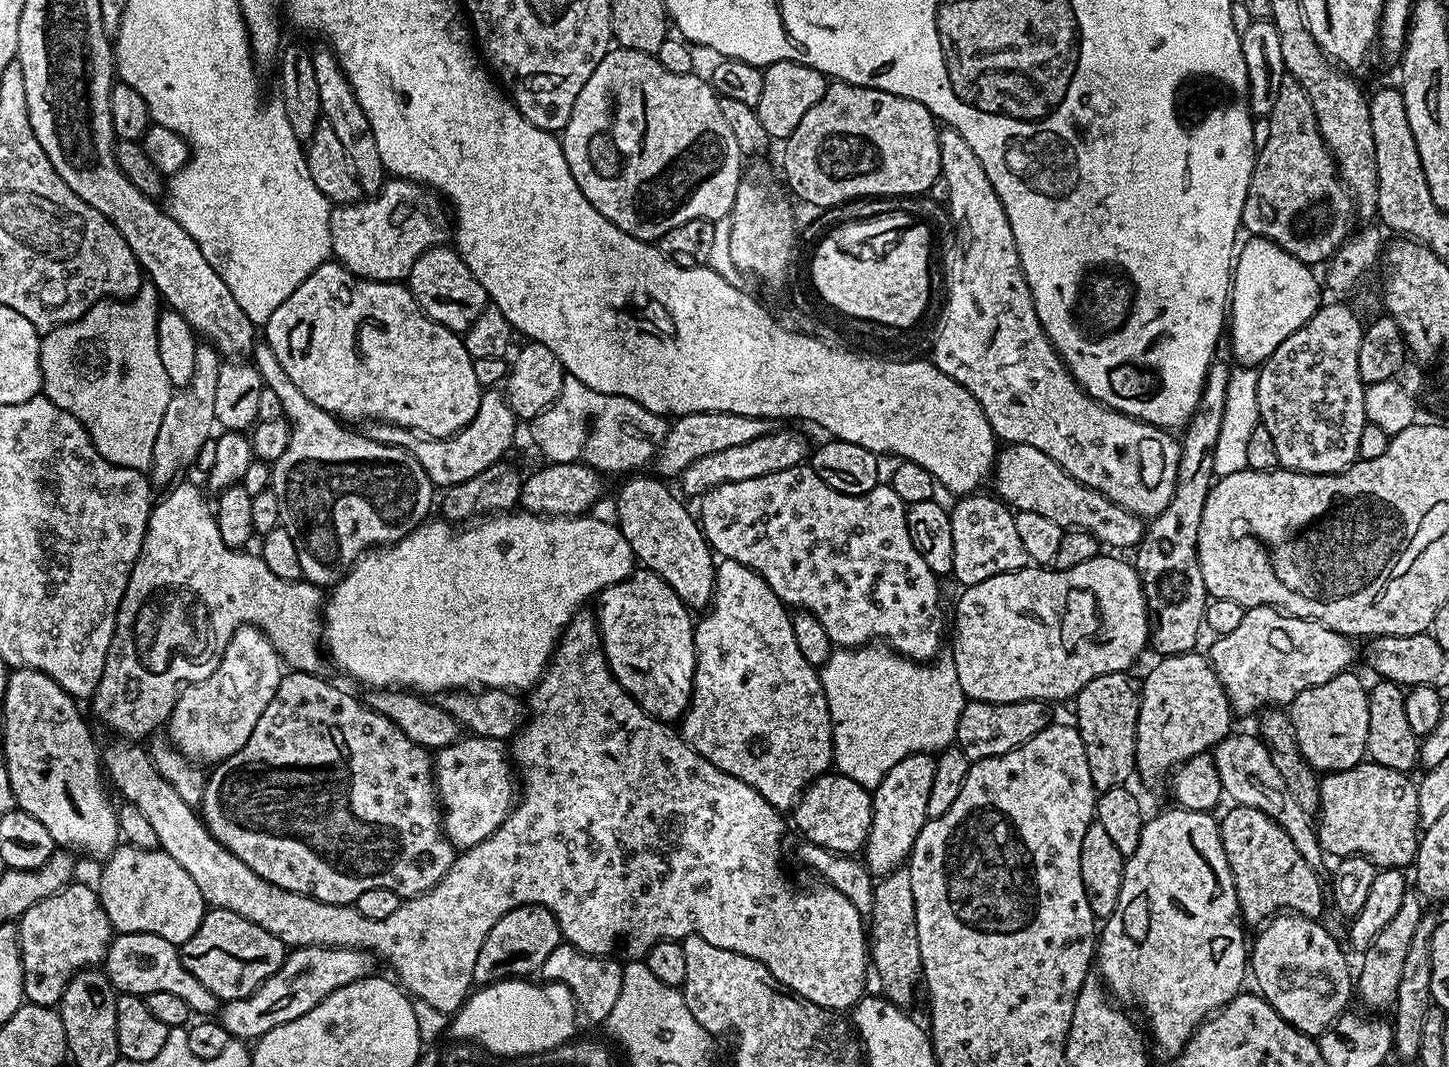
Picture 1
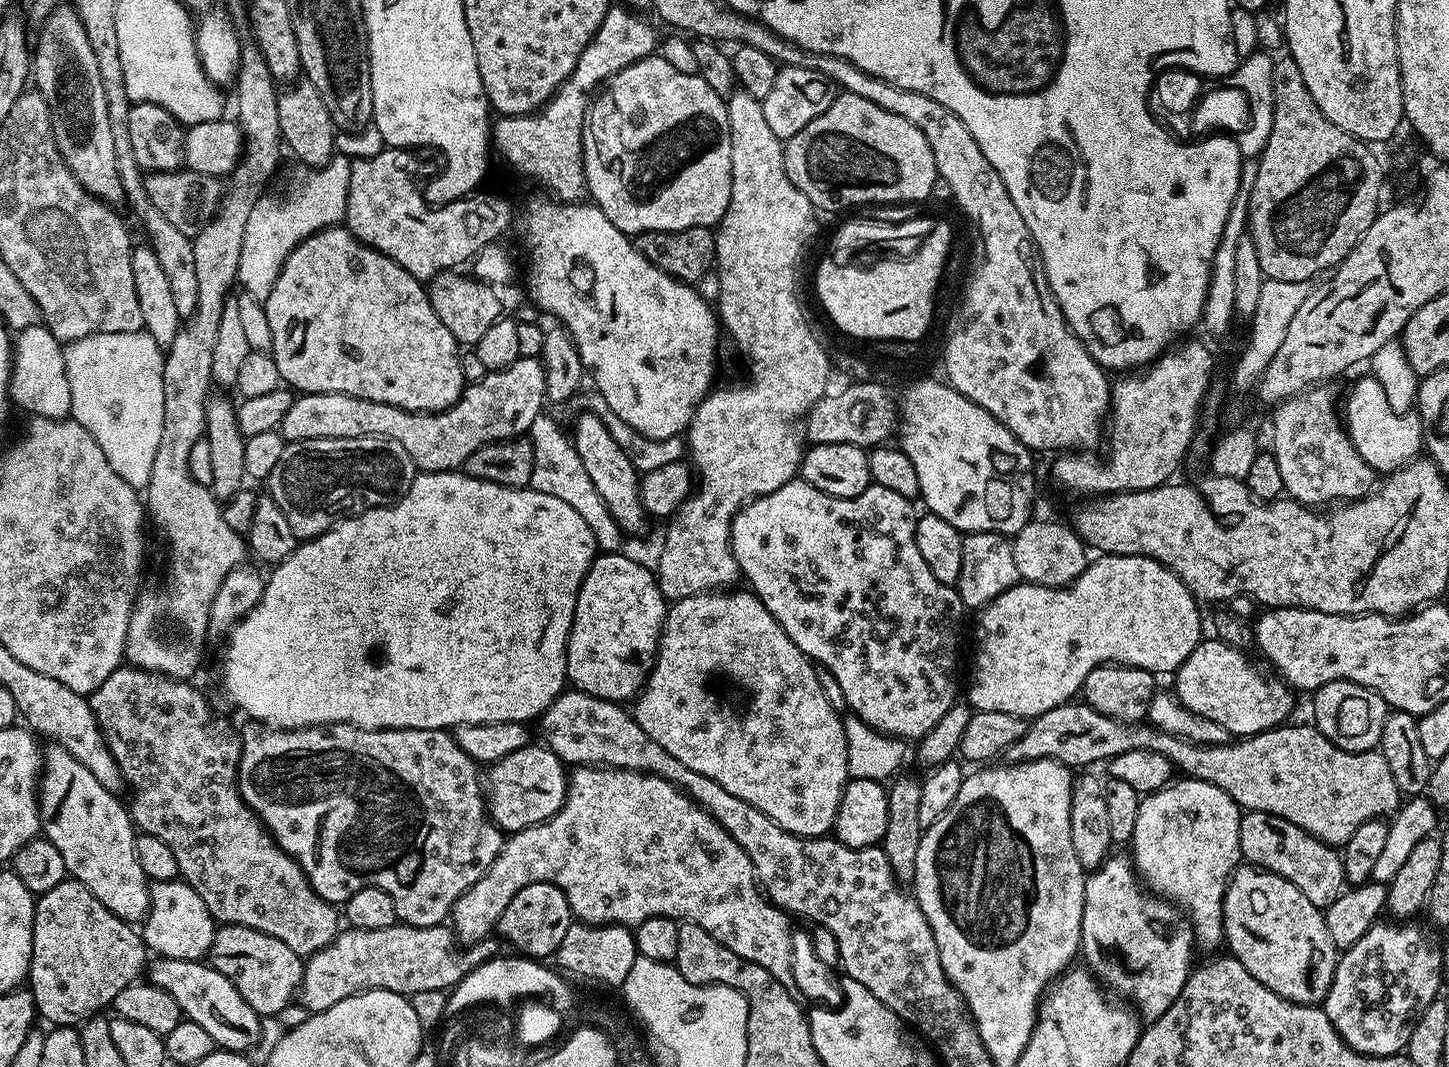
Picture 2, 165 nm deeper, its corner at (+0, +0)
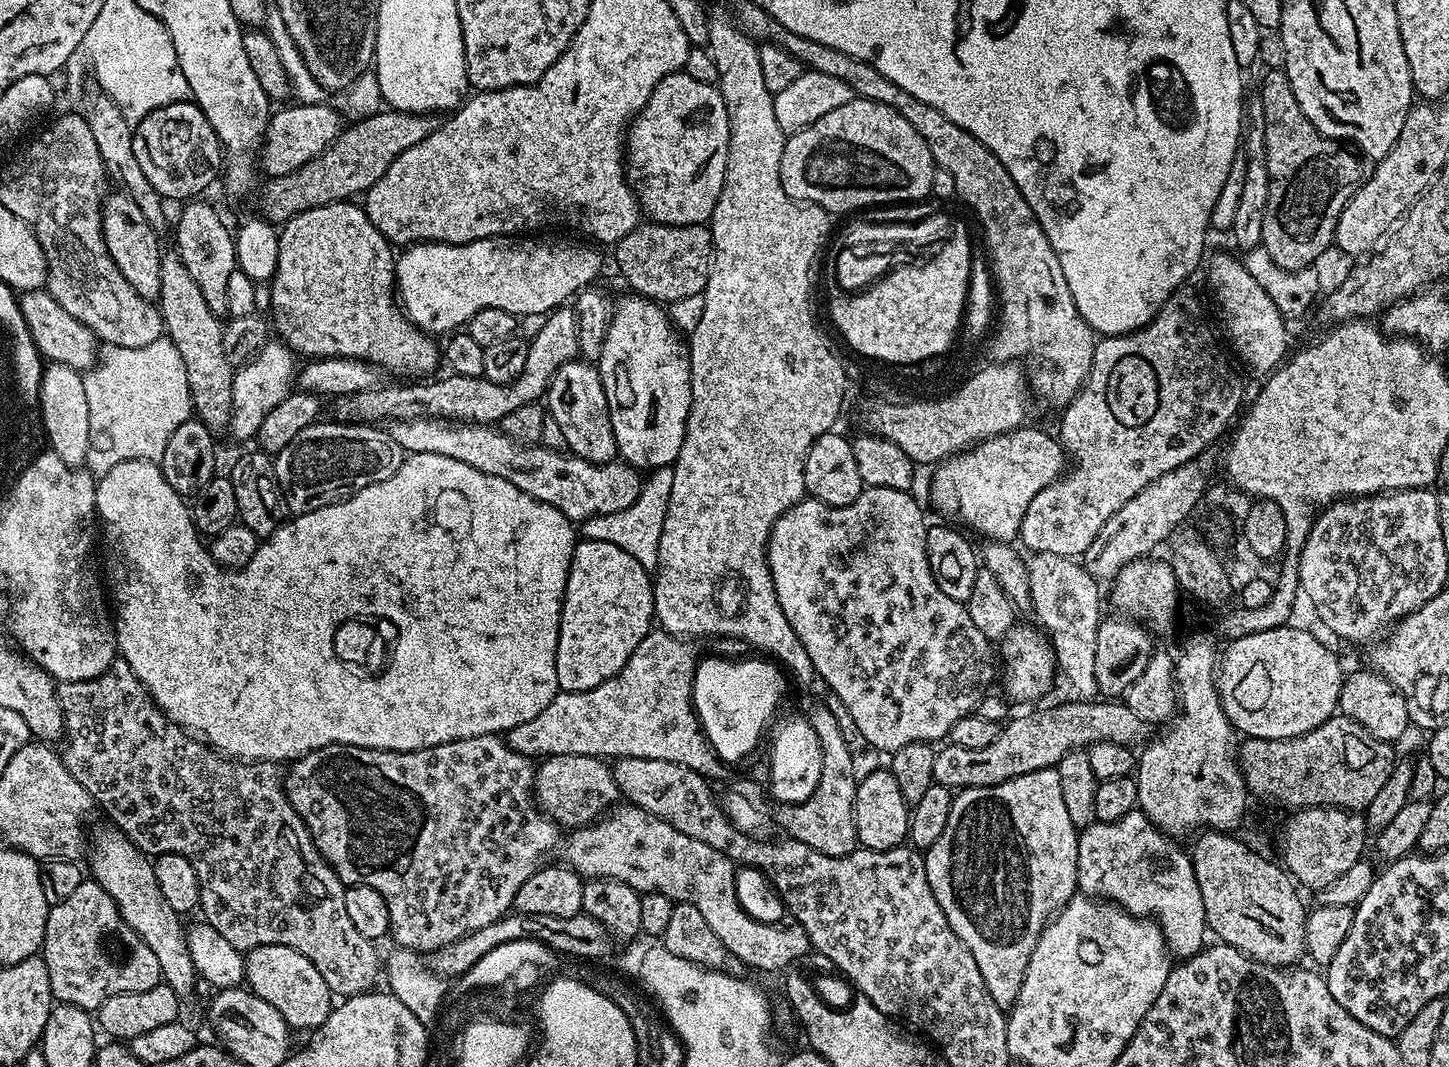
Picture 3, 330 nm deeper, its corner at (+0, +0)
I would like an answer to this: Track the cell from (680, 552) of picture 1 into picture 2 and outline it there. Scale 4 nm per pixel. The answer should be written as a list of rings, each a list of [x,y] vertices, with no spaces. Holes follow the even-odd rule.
[[[585,410],[576,420],[576,436],[574,445],[578,458],[586,466],[586,473],[594,482],[594,488],[601,495],[606,510],[613,516],[614,522],[620,528],[621,533],[640,532],[650,523],[650,517],[644,511],[644,504],[640,501],[640,476],[631,464],[626,451],[618,446],[613,434],[603,424],[600,416],[591,410]]]

